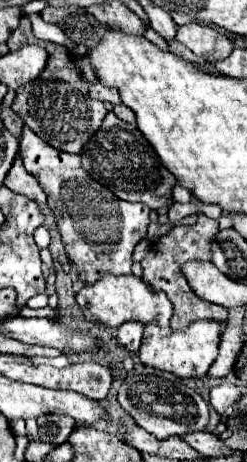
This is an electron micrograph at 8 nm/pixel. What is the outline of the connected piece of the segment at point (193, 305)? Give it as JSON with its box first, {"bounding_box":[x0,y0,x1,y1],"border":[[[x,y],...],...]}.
{"bounding_box":[141,214,227,328],"border":[[[199,214],[199,220],[197,224],[193,226],[179,226],[179,230],[173,230],[169,234],[165,234],[163,238],[159,238],[147,252],[147,256],[141,260],[141,266],[143,266],[143,280],[153,286],[155,290],[163,290],[171,304],[173,304],[173,318],[171,318],[171,328],[183,328],[187,322],[193,322],[193,320],[199,320],[199,318],[211,318],[211,320],[221,320],[223,326],[225,326],[225,320],[227,320],[227,308],[221,308],[217,304],[211,304],[211,302],[205,302],[201,298],[195,296],[195,292],[191,290],[191,286],[187,284],[187,280],[183,278],[179,266],[191,258],[195,260],[209,260],[207,254],[207,246],[211,242],[211,238],[219,232],[219,226],[217,226],[217,220],[211,220],[203,214]]]}

